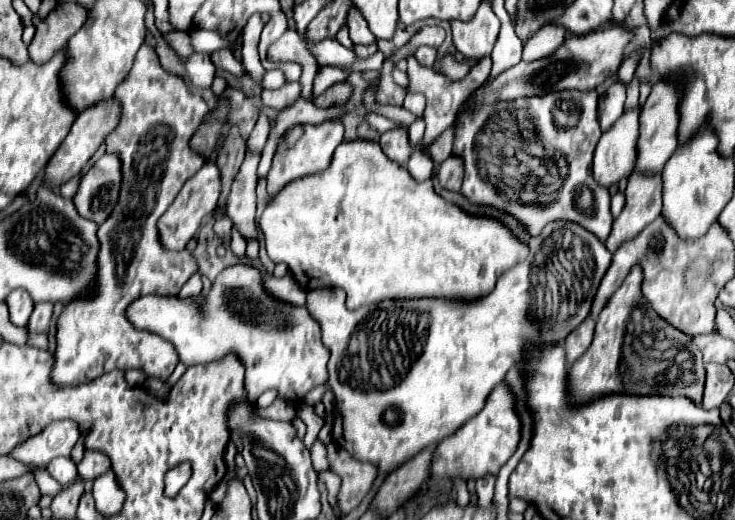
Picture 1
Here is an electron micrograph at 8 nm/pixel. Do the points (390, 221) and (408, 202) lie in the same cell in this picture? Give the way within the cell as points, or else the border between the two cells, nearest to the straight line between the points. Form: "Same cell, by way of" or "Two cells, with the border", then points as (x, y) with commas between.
Same cell, by way of (404, 216)

